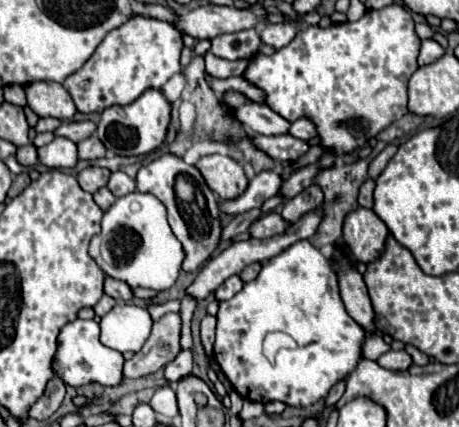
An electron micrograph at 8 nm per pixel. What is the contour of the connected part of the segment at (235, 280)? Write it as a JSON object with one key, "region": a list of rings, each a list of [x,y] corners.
{"region":[[[231,276],[231,278],[227,278],[219,288],[217,288],[217,292],[215,292],[215,298],[217,298],[217,302],[223,302],[223,300],[229,300],[229,298],[233,298],[239,290],[243,288],[243,282],[241,282],[241,278],[239,276]]]}

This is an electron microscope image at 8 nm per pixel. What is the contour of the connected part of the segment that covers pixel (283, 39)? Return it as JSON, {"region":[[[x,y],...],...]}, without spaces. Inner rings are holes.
{"region":[[[281,22],[281,24],[267,24],[261,32],[263,44],[269,44],[273,48],[287,46],[297,34],[297,26],[293,22]]]}

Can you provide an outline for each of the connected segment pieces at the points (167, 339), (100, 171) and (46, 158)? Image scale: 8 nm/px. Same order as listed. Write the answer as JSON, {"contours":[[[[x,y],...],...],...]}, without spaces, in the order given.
{"contours":[[[[165,314],[157,322],[153,322],[153,330],[145,346],[133,354],[133,358],[125,360],[123,376],[125,378],[141,378],[151,372],[165,368],[173,356],[179,352],[181,338],[181,316]]],[[[89,166],[89,168],[85,168],[83,172],[77,174],[77,178],[79,178],[79,186],[81,186],[83,190],[91,192],[91,194],[97,192],[99,188],[107,186],[109,176],[111,176],[111,172],[109,172],[107,168],[95,168],[95,166]]],[[[55,138],[51,144],[37,148],[39,162],[47,168],[73,168],[77,164],[77,144],[67,138]]]]}

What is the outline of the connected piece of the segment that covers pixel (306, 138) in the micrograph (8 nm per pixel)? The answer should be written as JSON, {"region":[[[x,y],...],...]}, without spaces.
{"region":[[[305,118],[295,120],[291,124],[291,128],[289,128],[289,134],[295,136],[295,138],[299,138],[299,140],[303,140],[303,142],[311,142],[311,138],[317,136],[317,132],[313,128],[313,122],[311,120],[305,120]]]}

